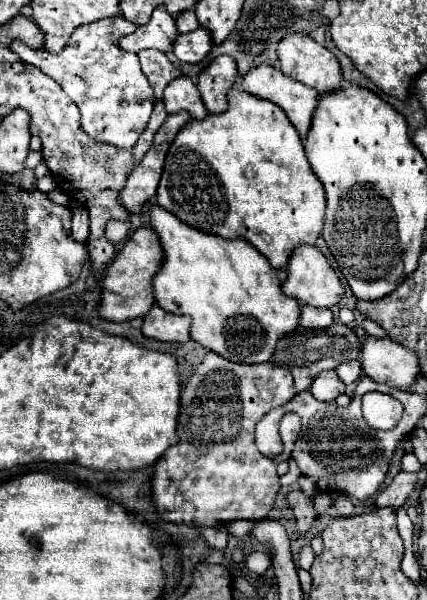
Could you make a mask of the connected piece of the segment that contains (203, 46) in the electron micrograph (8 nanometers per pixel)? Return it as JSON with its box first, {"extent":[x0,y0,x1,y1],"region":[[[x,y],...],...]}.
{"extent":[173,28,213,64],"region":[[[197,28],[193,32],[177,36],[177,40],[173,44],[173,54],[181,62],[197,64],[197,62],[201,62],[209,54],[211,46],[213,46],[211,34],[207,30],[203,30],[203,28]]]}

